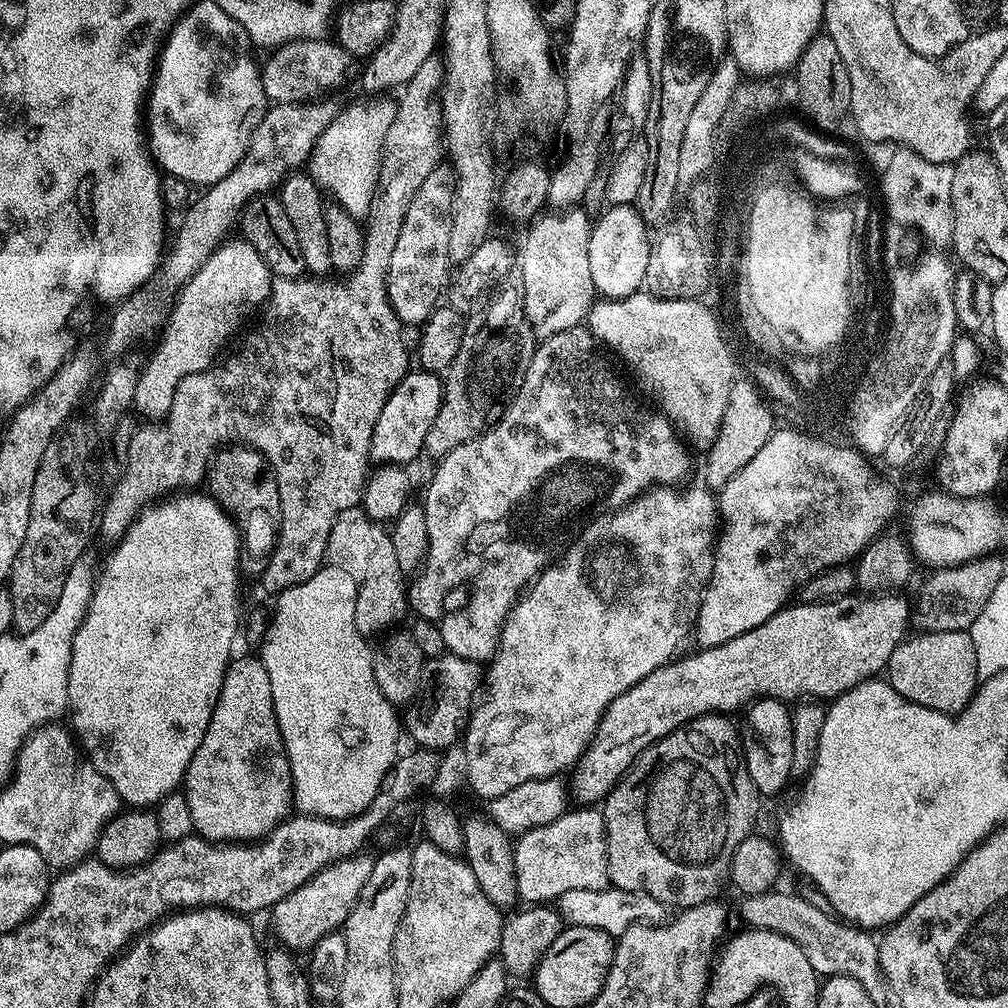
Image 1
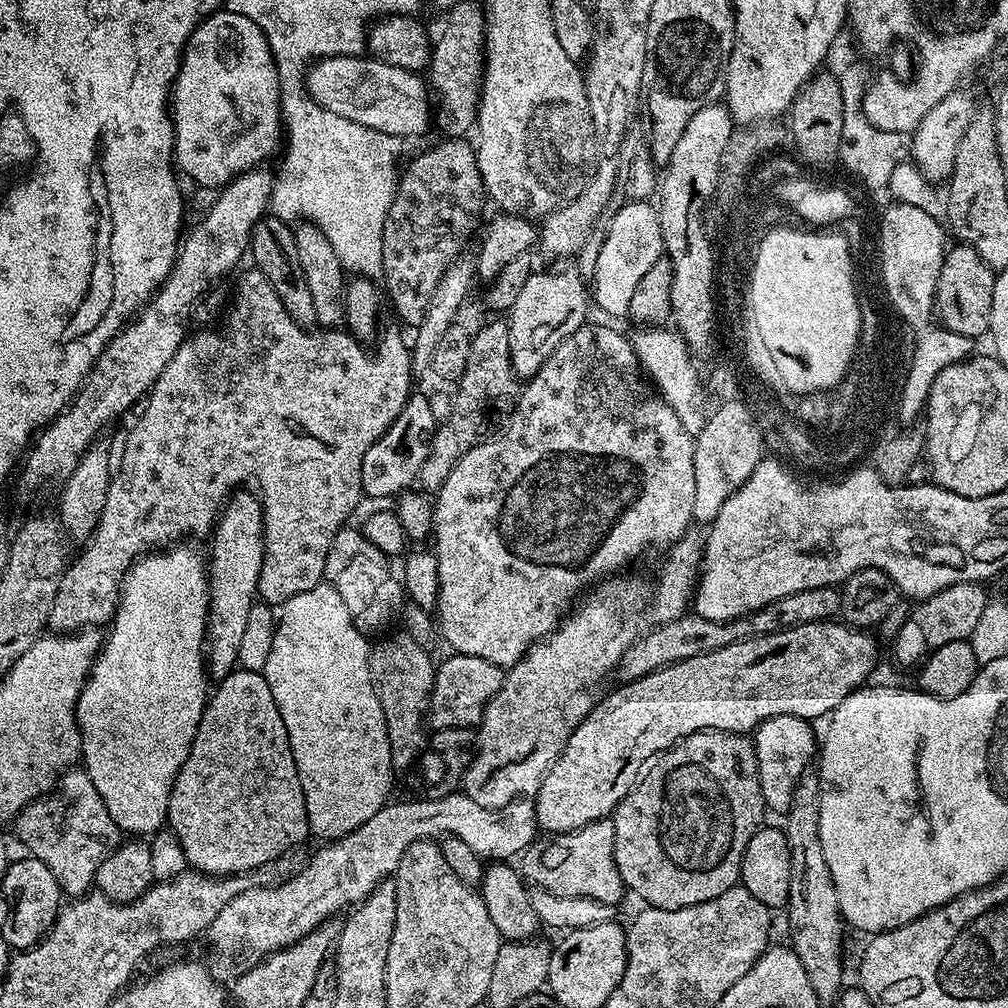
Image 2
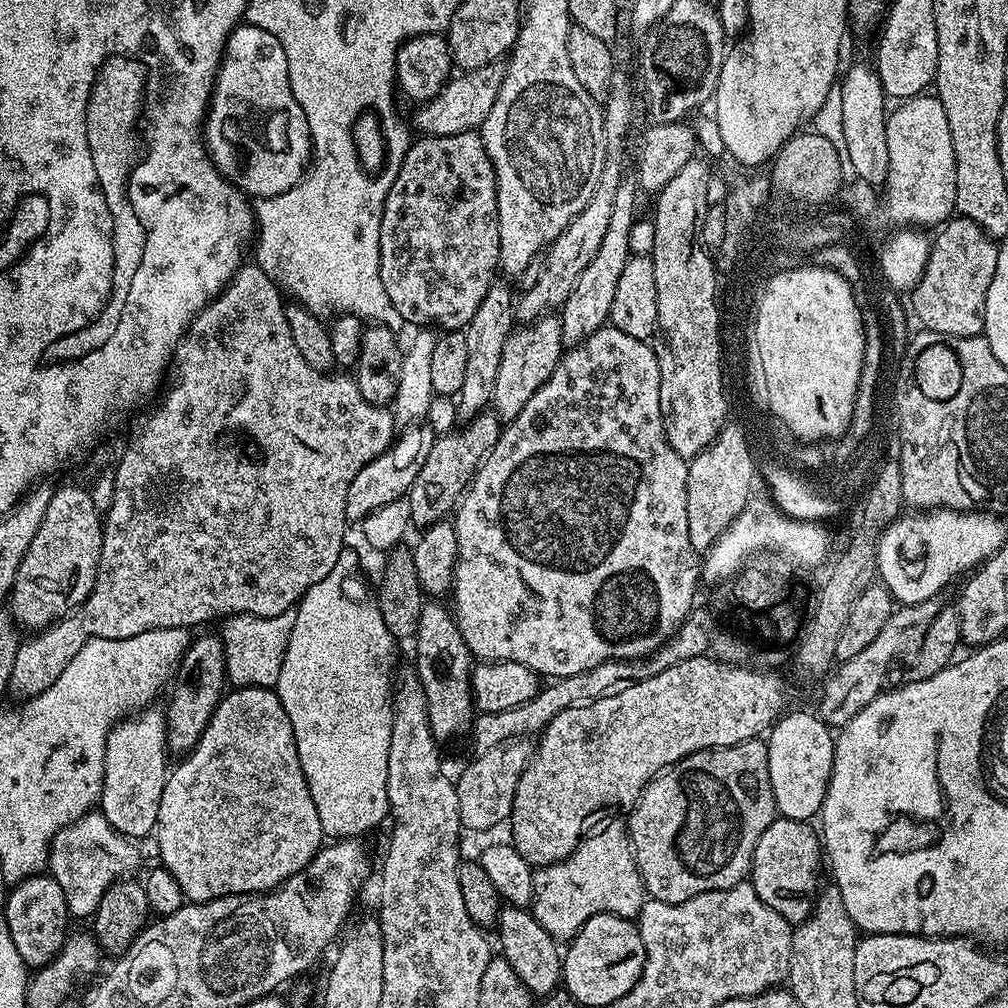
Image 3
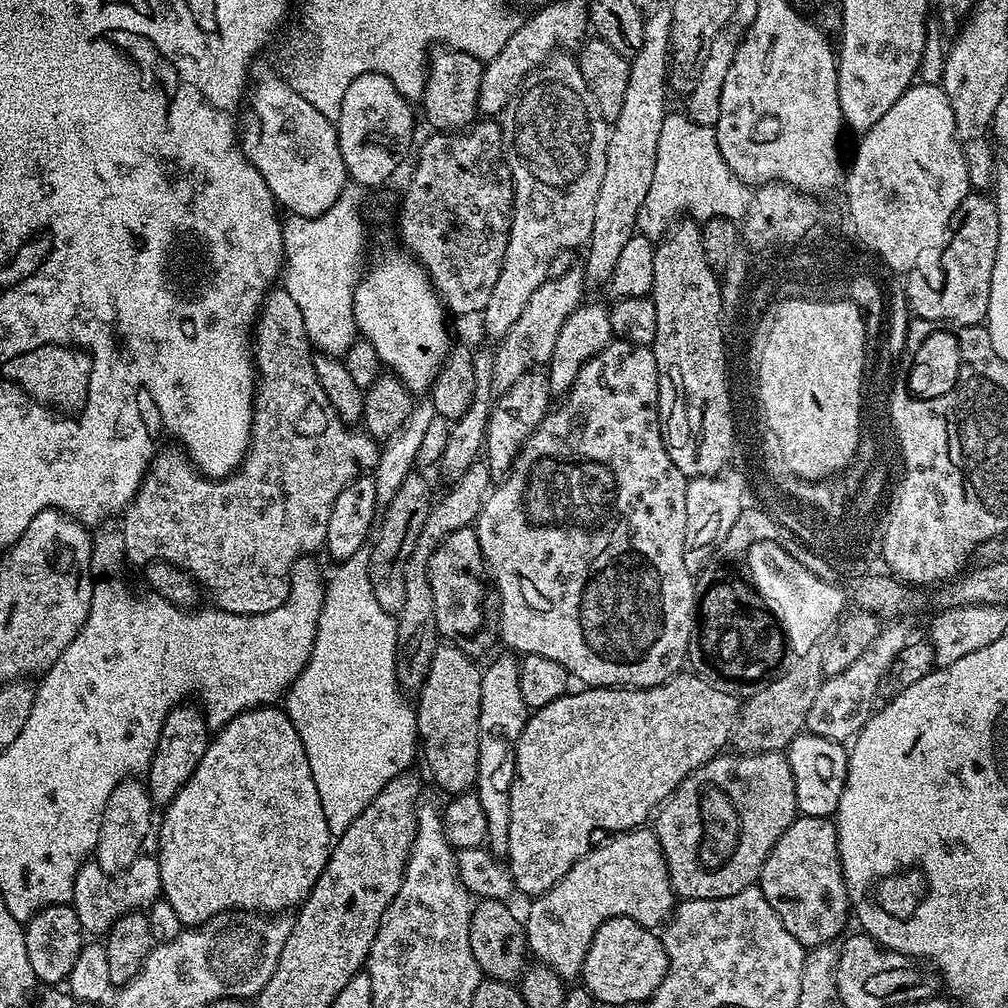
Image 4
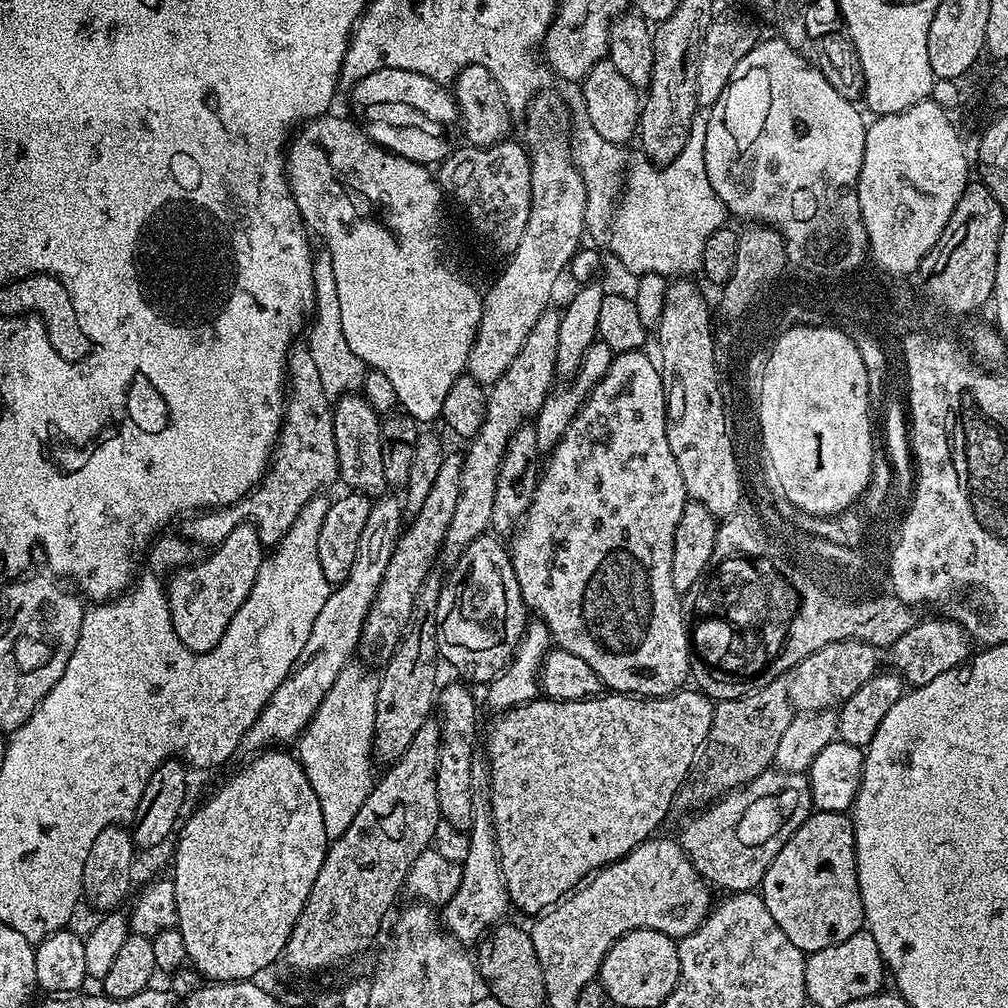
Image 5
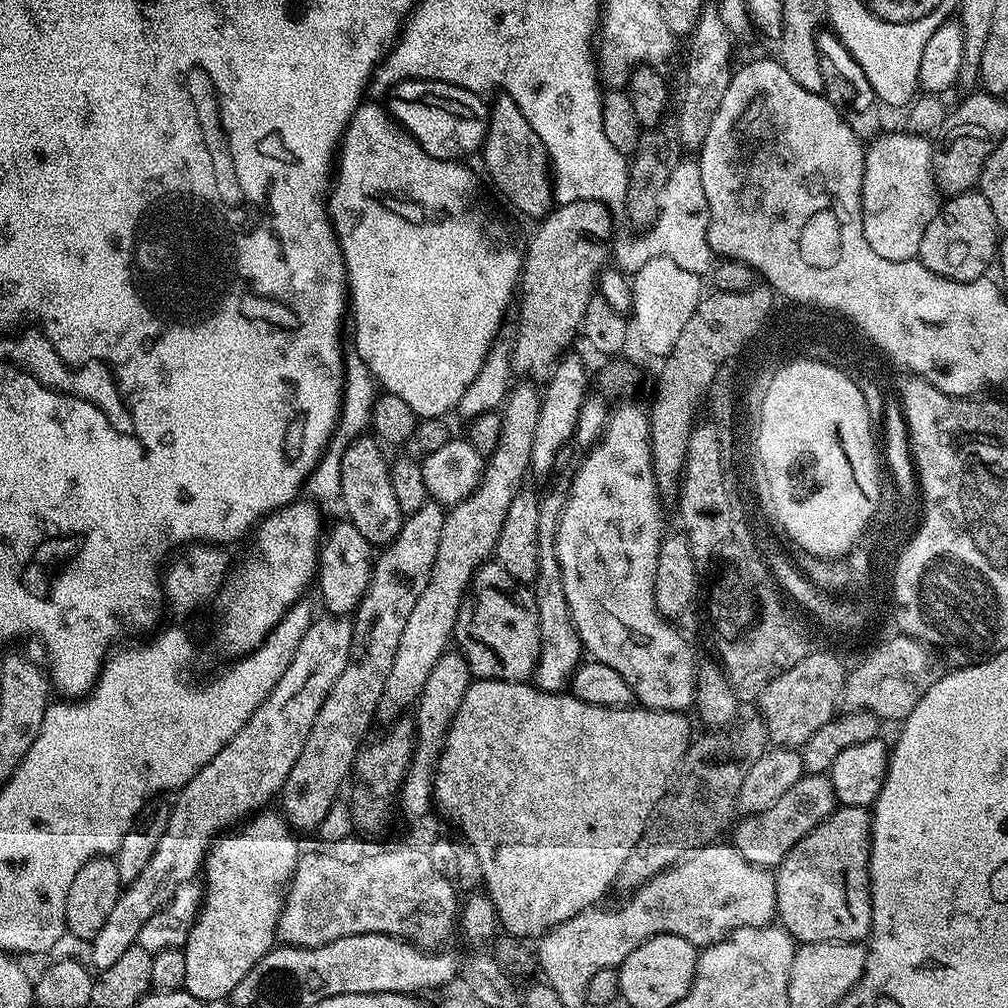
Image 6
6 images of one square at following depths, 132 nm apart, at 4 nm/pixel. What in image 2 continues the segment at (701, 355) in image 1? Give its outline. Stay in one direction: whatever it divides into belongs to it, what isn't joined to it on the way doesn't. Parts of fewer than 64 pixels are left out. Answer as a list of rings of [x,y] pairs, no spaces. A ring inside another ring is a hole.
[[[648,326],[640,330],[637,336],[633,335],[631,342],[643,371],[650,377],[651,383],[665,402],[674,410],[674,414],[678,414],[682,426],[686,426],[693,434],[699,432],[702,427],[700,416],[702,381],[696,373],[695,366],[692,365],[693,353],[684,337],[668,326]]]

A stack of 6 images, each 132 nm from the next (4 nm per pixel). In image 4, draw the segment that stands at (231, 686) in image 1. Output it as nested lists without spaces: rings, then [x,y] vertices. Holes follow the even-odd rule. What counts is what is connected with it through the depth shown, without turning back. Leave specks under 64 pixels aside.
[[[268,710],[263,714],[246,715],[236,720],[207,749],[199,770],[177,798],[168,815],[163,817],[161,824],[164,825],[160,828],[160,857],[158,857],[162,878],[160,895],[166,907],[174,910],[181,933],[201,931],[225,916],[239,916],[257,922],[278,920],[282,916],[289,917],[304,904],[304,899],[310,894],[314,882],[318,882],[318,874],[322,874],[322,866],[326,866],[326,858],[332,848],[334,834],[326,826],[326,814],[322,810],[322,802],[318,802],[318,790],[312,781],[304,744],[298,738],[298,734],[294,734],[294,726],[290,726],[287,715],[275,716],[276,714],[275,711]]]

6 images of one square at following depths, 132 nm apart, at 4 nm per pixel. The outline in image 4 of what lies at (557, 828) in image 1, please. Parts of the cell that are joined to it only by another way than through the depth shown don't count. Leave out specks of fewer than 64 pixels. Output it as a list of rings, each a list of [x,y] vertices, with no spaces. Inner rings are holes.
[[[651,827],[627,832],[624,836],[600,847],[582,860],[548,896],[535,901],[531,905],[532,913],[528,916],[528,924],[526,920],[526,939],[530,945],[531,961],[533,958],[545,975],[566,986],[576,986],[583,981],[590,950],[596,941],[597,933],[605,925],[612,924],[615,920],[629,920],[660,934],[665,931],[671,920],[679,915],[684,901],[672,881],[661,838]]]

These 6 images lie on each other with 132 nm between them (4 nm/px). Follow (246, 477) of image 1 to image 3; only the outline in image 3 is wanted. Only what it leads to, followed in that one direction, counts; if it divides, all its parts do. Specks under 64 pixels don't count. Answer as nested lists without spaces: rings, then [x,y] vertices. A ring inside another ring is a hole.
[[[219,635],[200,636],[191,641],[184,657],[174,673],[171,685],[172,698],[166,707],[169,753],[187,754],[202,738],[218,702],[226,694],[226,662],[224,661],[224,641]]]

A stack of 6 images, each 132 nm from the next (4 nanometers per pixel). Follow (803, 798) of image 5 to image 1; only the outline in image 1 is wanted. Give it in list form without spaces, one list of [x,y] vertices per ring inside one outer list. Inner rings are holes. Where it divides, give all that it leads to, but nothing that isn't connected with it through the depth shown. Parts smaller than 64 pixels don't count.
[[[709,714],[692,720],[689,724],[682,725],[678,730],[663,736],[658,742],[654,742],[646,750],[640,752],[640,757],[629,766],[628,771],[621,776],[620,781],[612,787],[611,792],[602,801],[604,814],[604,829],[606,830],[606,858],[608,859],[608,883],[613,888],[621,888],[624,891],[645,892],[651,898],[664,904],[669,909],[678,908],[685,910],[696,908],[700,904],[708,904],[720,892],[723,884],[729,883],[730,862],[734,858],[734,850],[747,836],[753,835],[756,824],[756,815],[760,812],[762,797],[754,786],[754,778],[750,778],[750,770],[746,770],[744,761],[744,746],[741,733],[731,724],[729,717],[724,714]]]

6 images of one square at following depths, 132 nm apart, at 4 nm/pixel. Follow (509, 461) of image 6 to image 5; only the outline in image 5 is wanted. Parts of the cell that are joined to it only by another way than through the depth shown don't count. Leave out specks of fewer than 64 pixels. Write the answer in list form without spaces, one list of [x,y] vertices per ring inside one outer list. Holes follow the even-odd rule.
[[[544,311],[538,322],[534,322],[534,330],[526,334],[526,342],[522,342],[518,358],[514,358],[514,362],[506,366],[506,374],[502,374],[502,378],[498,378],[498,382],[487,389],[486,418],[482,422],[482,430],[473,436],[467,445],[468,452],[463,453],[464,465],[458,507],[454,510],[454,518],[450,518],[450,526],[444,535],[442,560],[445,560],[448,566],[455,565],[466,546],[474,542],[474,538],[489,531],[494,514],[494,490],[498,490],[498,470],[506,454],[508,440],[525,422],[536,417],[542,402],[546,402],[548,393],[554,387],[554,381],[557,379],[560,312],[552,311]]]

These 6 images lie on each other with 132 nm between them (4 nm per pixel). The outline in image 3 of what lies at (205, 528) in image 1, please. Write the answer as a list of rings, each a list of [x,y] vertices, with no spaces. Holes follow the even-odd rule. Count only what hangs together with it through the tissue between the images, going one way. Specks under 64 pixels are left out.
[[[149,706],[134,718],[125,718],[113,727],[106,742],[104,781],[98,805],[106,822],[129,838],[141,838],[153,831],[158,818],[158,802],[162,802],[164,781],[170,771],[168,726],[166,716],[156,706]]]

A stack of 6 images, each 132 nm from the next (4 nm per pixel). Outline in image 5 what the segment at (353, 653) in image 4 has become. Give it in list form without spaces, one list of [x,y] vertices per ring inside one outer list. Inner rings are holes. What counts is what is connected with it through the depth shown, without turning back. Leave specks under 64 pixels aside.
[[[348,663],[342,670],[342,674],[338,674],[334,686],[330,686],[326,698],[322,698],[314,718],[304,727],[304,731],[298,737],[298,745],[300,744],[298,759],[301,766],[304,767],[304,773],[310,786],[314,786],[314,794],[318,794],[318,806],[322,806],[322,823],[326,826],[329,841],[346,834],[350,822],[354,822],[354,814],[358,814],[358,810],[362,810],[362,802],[366,802],[374,783],[372,739],[374,738],[378,680],[375,675],[371,676],[367,671],[371,672],[363,663]]]

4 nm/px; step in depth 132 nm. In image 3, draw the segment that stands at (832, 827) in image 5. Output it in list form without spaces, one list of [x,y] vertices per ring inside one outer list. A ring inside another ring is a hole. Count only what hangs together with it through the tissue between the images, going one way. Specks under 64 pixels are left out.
[[[777,818],[766,826],[762,838],[758,838],[758,846],[754,846],[750,883],[762,902],[793,926],[799,926],[810,915],[818,895],[816,871],[820,860],[822,864],[822,836],[812,826],[807,820]]]

